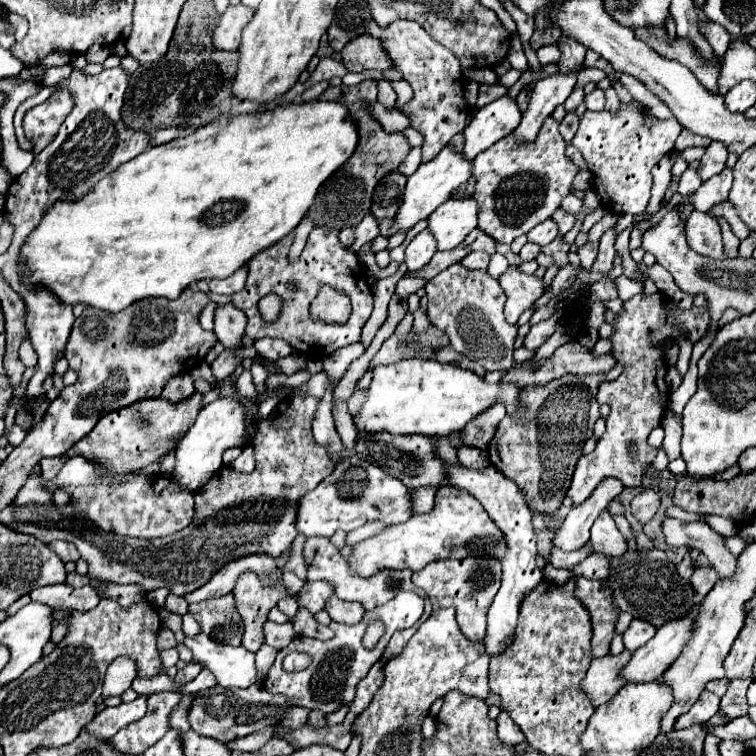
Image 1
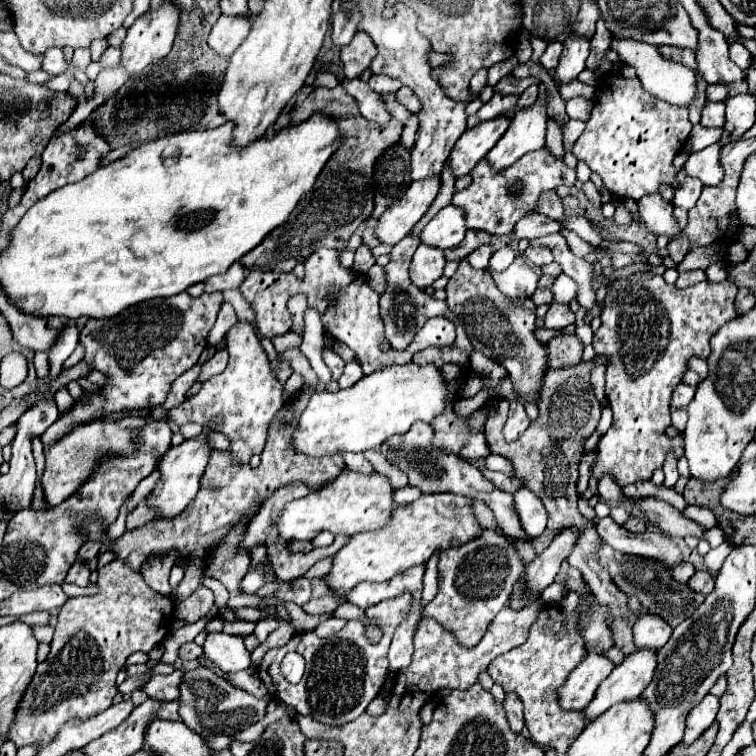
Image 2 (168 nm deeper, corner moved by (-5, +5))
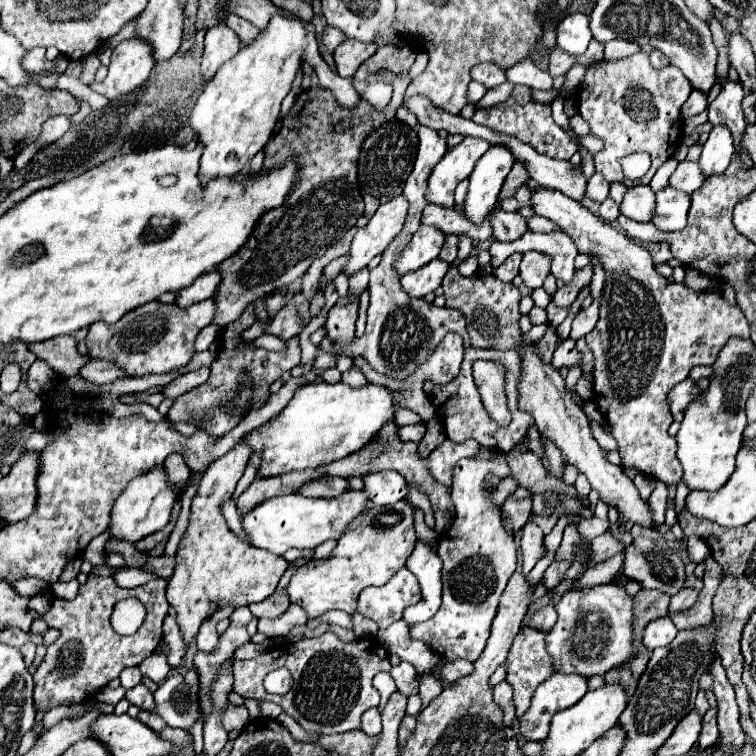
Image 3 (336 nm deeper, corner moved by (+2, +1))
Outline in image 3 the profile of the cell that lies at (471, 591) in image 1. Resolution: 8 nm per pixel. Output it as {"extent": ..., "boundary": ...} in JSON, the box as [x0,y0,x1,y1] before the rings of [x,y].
{"extent":[411,455,517,662],"boundary":[[[503,455],[491,460],[465,458],[459,460],[453,472],[453,502],[457,508],[455,522],[441,534],[437,554],[443,560],[443,604],[439,612],[421,624],[411,626],[411,636],[425,642],[439,656],[449,662],[471,660],[475,662],[483,652],[491,620],[495,618],[499,598],[505,590],[507,580],[517,568],[517,550],[513,536],[503,532],[501,516],[491,508],[491,500],[483,496],[483,488],[489,488],[485,482],[487,474],[505,478],[510,475],[510,468]]]}

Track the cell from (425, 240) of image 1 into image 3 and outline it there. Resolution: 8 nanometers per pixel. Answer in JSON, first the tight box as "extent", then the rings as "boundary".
{"extent":[401,258,449,298],"boundary":[[[435,258],[429,264],[421,266],[415,272],[407,272],[401,278],[401,286],[403,290],[413,296],[413,298],[423,298],[429,292],[435,292],[441,286],[441,280],[445,276],[445,272],[449,270],[449,264]]]}

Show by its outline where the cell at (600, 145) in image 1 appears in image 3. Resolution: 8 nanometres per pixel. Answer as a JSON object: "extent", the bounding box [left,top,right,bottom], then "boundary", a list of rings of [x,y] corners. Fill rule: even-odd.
{"extent":[577,52,691,188],"boundary":[[[643,52],[613,62],[603,60],[589,66],[583,82],[577,88],[577,98],[579,114],[591,128],[589,134],[603,140],[603,150],[593,154],[595,172],[603,174],[607,182],[621,182],[627,188],[633,188],[635,184],[649,184],[655,170],[667,162],[681,144],[681,106],[689,94],[691,84],[679,68],[669,64],[667,68],[657,70],[649,64],[649,54]],[[635,152],[649,152],[653,156],[653,164],[643,178],[629,180],[623,174],[621,158]]]}

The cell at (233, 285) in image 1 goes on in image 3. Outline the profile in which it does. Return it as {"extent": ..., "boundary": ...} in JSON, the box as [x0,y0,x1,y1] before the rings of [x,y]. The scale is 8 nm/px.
{"extent":[177,270,221,308],"boundary":[[[211,270],[203,276],[199,276],[189,288],[183,288],[183,292],[177,292],[177,304],[181,308],[187,308],[195,302],[207,300],[211,296],[215,296],[215,292],[219,290],[221,284],[221,274],[217,270]]]}

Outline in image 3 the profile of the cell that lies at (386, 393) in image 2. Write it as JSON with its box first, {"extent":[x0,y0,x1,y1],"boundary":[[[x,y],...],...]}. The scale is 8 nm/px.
{"extent":[245,382,401,476],"boundary":[[[311,382],[293,394],[291,402],[277,418],[251,430],[245,438],[253,452],[263,454],[259,474],[279,476],[293,470],[319,468],[357,452],[371,442],[387,422],[395,420],[395,410],[399,408],[401,404],[387,386],[369,382],[361,388],[351,388],[343,382]]]}

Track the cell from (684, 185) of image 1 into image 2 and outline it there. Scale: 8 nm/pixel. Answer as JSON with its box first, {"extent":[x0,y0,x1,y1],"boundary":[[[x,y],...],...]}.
{"extent":[672,178,702,210],"boundary":[[[686,178],[680,188],[674,192],[674,198],[672,198],[672,204],[678,206],[678,208],[684,208],[684,210],[690,210],[694,208],[698,196],[702,192],[702,182],[698,178]]]}

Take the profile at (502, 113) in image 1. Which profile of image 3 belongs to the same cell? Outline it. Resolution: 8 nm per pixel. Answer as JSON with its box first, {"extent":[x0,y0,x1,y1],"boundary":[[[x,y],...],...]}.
{"extent":[427,136,491,206],"boundary":[[[467,136],[461,144],[449,148],[431,172],[427,200],[433,204],[453,206],[453,190],[461,180],[471,176],[477,160],[489,150],[489,146],[491,144],[483,138]]]}

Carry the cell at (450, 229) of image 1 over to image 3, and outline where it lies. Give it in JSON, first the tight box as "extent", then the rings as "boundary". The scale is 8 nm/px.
{"extent":[395,226,445,276],"boundary":[[[421,226],[413,240],[407,244],[407,248],[403,250],[401,258],[397,260],[395,268],[397,272],[403,276],[405,272],[411,272],[411,270],[417,270],[421,268],[423,264],[431,262],[433,258],[439,256],[441,252],[441,246],[445,242],[445,234],[439,230],[439,228],[433,228],[433,226]]]}

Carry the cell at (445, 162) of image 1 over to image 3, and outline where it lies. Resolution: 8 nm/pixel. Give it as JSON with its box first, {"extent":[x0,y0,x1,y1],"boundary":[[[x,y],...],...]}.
{"extent":[345,194,409,274],"boundary":[[[401,194],[387,204],[381,204],[369,224],[357,230],[351,244],[351,260],[345,266],[345,274],[353,274],[369,264],[375,256],[383,254],[383,250],[393,242],[393,238],[401,232],[407,218],[409,202]]]}

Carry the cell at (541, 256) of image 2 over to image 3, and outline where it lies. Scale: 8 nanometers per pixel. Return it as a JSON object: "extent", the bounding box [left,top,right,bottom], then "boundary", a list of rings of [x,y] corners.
{"extent":[521,252,549,290],"boundary":[[[525,252],[523,254],[521,278],[531,290],[541,288],[547,274],[549,274],[549,258],[545,254],[541,254],[541,252]]]}

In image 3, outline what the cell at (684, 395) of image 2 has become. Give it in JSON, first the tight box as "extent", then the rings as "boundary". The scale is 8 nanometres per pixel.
{"extent":[669,380,699,422],"boundary":[[[683,380],[681,384],[677,384],[671,392],[669,392],[669,406],[671,406],[671,412],[673,412],[673,416],[675,418],[679,418],[679,420],[675,420],[675,422],[681,422],[681,416],[683,416],[683,412],[685,412],[685,408],[687,408],[687,404],[695,398],[699,394],[699,388],[695,386],[695,382],[693,380]]]}

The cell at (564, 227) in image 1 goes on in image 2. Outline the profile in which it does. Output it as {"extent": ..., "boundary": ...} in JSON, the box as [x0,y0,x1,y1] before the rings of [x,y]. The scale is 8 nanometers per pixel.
{"extent":[534,192,564,220],"boundary":[[[544,192],[542,200],[538,202],[538,208],[534,212],[546,214],[548,218],[554,218],[554,220],[562,220],[564,218],[564,204],[556,192]]]}

